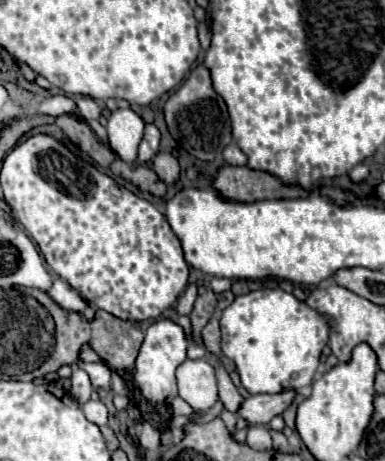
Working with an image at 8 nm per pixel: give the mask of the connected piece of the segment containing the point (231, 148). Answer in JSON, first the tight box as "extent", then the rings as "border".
{"extent":[224,143,246,165],"border":[[[230,143],[226,149],[224,149],[224,161],[228,165],[246,165],[246,155],[240,151],[240,147],[236,143]]]}

